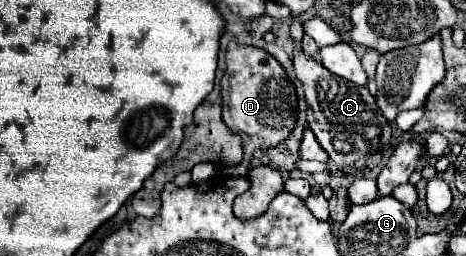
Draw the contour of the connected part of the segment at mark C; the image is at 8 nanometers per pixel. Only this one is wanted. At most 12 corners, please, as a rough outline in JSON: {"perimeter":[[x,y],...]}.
{"perimeter":[[300,48],[306,122],[344,174],[378,166],[392,138],[368,88]]}

